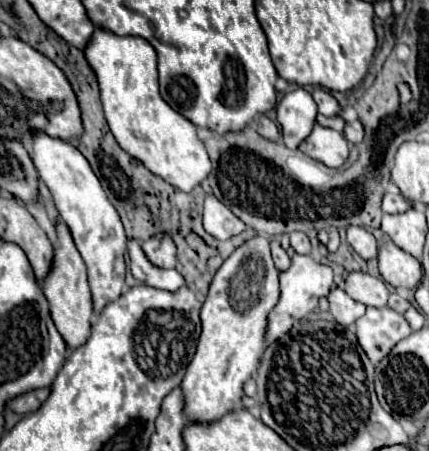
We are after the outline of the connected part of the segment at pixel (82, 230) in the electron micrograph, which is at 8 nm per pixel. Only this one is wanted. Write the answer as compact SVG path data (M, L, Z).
M28 130L26 138L32 144L32 158L40 172L40 178L50 190L56 208L64 224L70 228L72 240L86 264L88 282L94 296L94 308L102 310L108 302L116 300L122 294L124 286L126 234L120 216L110 204L106 192L102 190L102 184L94 174L90 162L74 144L62 138L52 138L42 130Z

